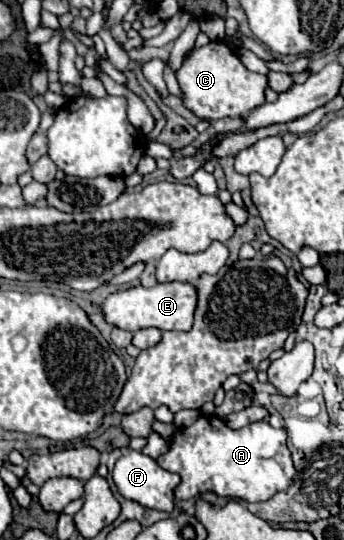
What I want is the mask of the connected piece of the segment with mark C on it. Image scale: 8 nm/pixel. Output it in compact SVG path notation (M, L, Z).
M209 42L193 50L191 58L183 62L181 70L177 72L179 86L183 90L183 104L193 110L203 120L225 118L225 116L245 116L253 106L261 106L265 98L265 88L269 86L267 76L255 74L243 66L239 54L227 42Z

